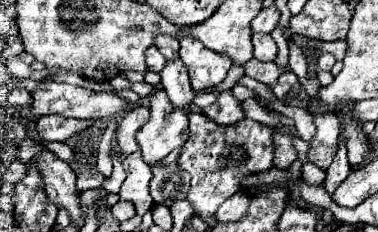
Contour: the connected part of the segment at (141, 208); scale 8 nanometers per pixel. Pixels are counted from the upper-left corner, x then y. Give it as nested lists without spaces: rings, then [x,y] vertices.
[[[135,151],[123,159],[123,167],[127,179],[121,185],[119,197],[123,201],[131,201],[135,205],[137,215],[145,215],[153,207],[153,199],[149,195],[149,181],[151,181],[151,167],[143,161],[141,153]]]

